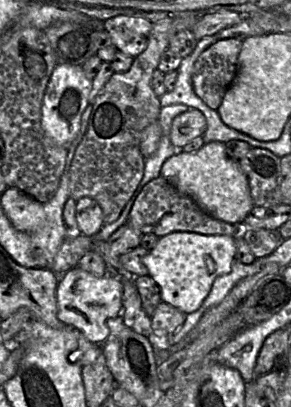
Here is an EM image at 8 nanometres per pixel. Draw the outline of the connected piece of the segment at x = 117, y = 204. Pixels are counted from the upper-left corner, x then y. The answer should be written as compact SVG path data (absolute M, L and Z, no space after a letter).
M167 17L154 23L146 49L134 58L133 64L127 72L115 72L96 97L87 130L71 164L69 196L76 201L83 197L94 199L101 207L103 226L118 219L143 177L145 158L140 151L142 134L148 125L159 119L162 109L160 98L151 87L152 74L158 68L162 54L168 50L170 39L181 30L191 30L199 19L198 17Z

